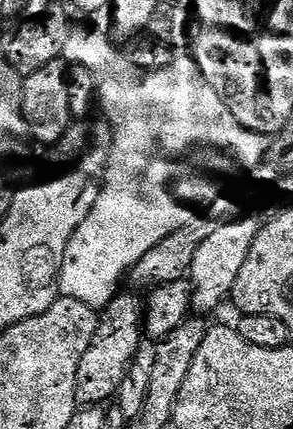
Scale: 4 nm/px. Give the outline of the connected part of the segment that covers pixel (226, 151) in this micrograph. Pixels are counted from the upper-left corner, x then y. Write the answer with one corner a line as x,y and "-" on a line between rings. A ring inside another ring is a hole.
79,17
70,22
69,31
64,46
62,58
70,66
79,64
83,66
91,77
94,78
95,89
97,93
97,103
99,111
102,111
104,122
112,125
111,130
115,136
111,145
111,153
109,154
109,163
105,167
105,181
101,184
101,192
95,201
95,205
91,209
91,213
87,213
87,217
83,221
83,225
79,225
79,229
75,229
73,240
67,245
67,253
65,254
65,266
61,268
59,277
57,278
57,290
66,299
74,299
75,301
83,301
83,305
94,309
104,309
108,303
113,300
117,287
128,276
129,271
135,265
135,261
139,261
139,257
143,257
143,253
148,253
154,245
159,245
159,241
163,241
163,237
171,237
171,233
175,233
175,229
183,229
183,225
187,225
187,221
191,221
193,216
197,214
199,208
213,200
216,195
222,194
225,182
232,177
236,171
252,172
255,165
259,165
259,161
263,161
265,150
270,145
270,140
264,135
255,133
251,129
243,129
243,125
239,125
239,121
235,121
235,117
231,117
231,109
227,109
227,105
223,101
223,97
219,97
219,93
215,93
215,89
211,89
211,85
207,85
207,77
203,77
203,73
197,68
197,63
193,60
192,54
177,53
177,55
168,60
165,66
146,69
144,67
136,67
132,58
116,49
113,45
114,40
99,27
87,23
86,18

